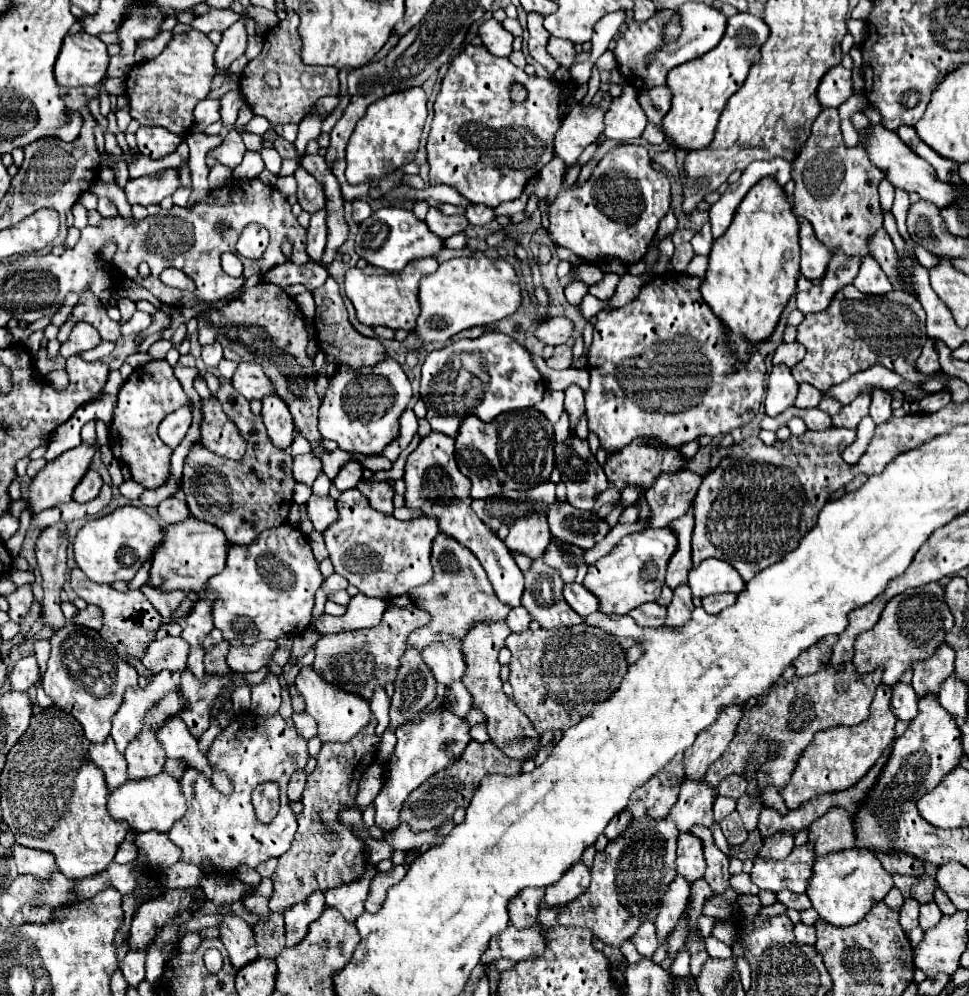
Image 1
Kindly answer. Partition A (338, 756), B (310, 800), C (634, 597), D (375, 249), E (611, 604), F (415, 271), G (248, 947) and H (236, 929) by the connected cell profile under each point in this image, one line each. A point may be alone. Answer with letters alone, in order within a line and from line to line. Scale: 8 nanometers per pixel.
A B
C E
D
F
G H

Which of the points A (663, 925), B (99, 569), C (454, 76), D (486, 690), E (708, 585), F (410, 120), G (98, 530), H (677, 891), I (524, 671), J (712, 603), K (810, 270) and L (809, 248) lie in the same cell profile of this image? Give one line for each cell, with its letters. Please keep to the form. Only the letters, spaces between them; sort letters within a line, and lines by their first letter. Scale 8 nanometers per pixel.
A H
B G
C
D
E
F
I
J
K L

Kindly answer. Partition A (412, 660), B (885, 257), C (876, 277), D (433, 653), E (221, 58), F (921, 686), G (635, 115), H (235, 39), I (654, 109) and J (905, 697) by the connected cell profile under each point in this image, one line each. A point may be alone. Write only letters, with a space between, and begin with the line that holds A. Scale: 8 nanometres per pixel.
A
B
C
D
E H
F
G
I
J

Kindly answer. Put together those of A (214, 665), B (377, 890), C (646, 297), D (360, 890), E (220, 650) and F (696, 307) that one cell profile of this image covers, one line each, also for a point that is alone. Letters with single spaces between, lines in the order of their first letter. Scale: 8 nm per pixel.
A E
B
C F
D

